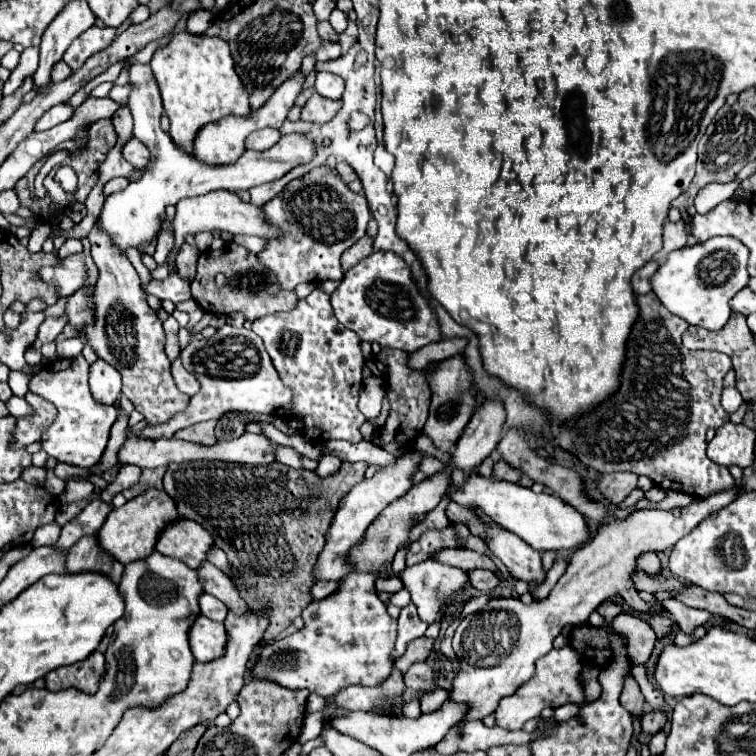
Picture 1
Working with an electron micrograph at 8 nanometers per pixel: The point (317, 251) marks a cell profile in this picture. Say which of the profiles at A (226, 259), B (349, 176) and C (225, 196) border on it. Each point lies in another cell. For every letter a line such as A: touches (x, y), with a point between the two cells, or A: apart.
A: touches (273, 274)
B: touches (345, 183)
C: touches (271, 225)

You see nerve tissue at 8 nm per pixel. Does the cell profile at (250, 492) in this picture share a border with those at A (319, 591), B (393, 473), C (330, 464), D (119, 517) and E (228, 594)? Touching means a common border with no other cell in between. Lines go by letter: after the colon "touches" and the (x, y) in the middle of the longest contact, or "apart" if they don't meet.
A: touches (309, 592)
B: touches (328, 528)
C: touches (329, 475)
D: touches (172, 501)
E: touches (242, 598)

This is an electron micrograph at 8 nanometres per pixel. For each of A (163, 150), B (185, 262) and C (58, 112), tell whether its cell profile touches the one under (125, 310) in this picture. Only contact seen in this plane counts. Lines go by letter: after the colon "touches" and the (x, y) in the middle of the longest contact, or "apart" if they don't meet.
A: touches (110, 239)
B: apart
C: apart

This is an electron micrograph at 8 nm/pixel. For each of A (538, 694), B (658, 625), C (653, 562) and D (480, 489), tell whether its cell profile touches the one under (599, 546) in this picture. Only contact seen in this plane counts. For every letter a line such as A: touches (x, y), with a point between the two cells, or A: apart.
A: touches (524, 682)
B: touches (652, 615)
C: touches (643, 553)
D: touches (582, 544)

